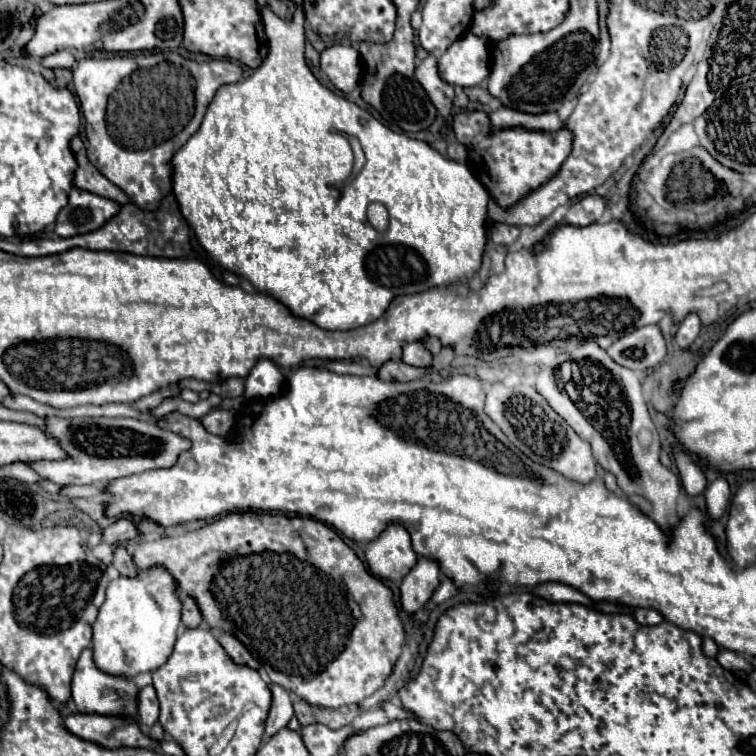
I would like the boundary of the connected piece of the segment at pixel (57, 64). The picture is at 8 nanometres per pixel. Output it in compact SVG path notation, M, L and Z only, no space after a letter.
M56 51L54 55L48 55L42 59L42 67L48 69L72 69L76 65L76 59L70 51Z

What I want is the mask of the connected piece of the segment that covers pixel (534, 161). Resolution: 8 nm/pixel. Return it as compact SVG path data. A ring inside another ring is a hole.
M460 111L452 119L456 141L468 149L468 167L488 189L502 209L514 207L526 195L548 183L572 153L572 131L562 127L556 133L528 131L524 127L494 129L484 111Z

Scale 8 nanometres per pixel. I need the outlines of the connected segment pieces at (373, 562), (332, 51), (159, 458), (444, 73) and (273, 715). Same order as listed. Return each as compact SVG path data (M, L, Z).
M390 525L378 539L368 543L368 549L366 549L364 557L366 557L366 563L368 563L370 573L374 577L380 577L380 579L392 581L392 583L400 583L410 573L410 569L416 565L416 561L418 561L414 549L410 545L410 535L400 525Z
M332 45L320 53L320 71L338 91L350 93L360 79L360 53L352 45Z
M44 417L42 431L56 439L66 457L60 461L32 461L28 463L40 477L58 485L100 485L118 477L144 473L148 469L172 467L180 455L190 447L190 441L172 431L160 429L156 423L124 417Z
M466 33L438 61L440 77L450 85L474 87L486 81L490 75L488 41L478 39L474 33Z
M274 683L270 685L270 691L272 691L272 707L270 707L270 715L266 719L266 737L272 737L280 729L284 729L294 715L288 691Z

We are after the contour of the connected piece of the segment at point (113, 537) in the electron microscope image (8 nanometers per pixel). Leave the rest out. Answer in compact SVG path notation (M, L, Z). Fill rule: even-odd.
M126 517L118 519L116 523L112 523L112 525L110 525L108 529L104 529L104 533L102 533L102 541L108 543L108 545L116 545L116 543L126 545L126 543L132 541L134 537L138 537L136 525L134 525L130 519L126 519Z

